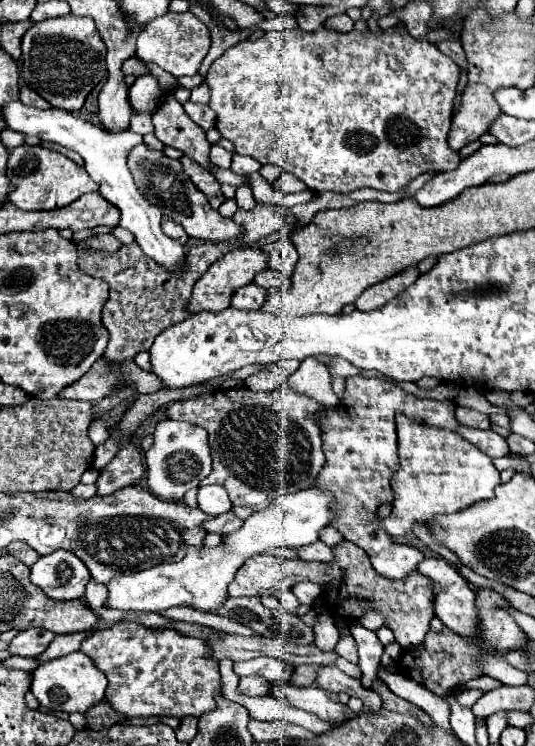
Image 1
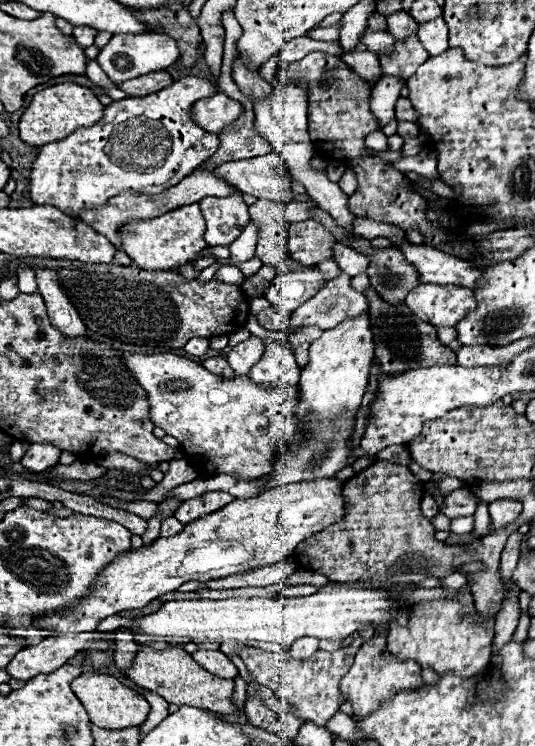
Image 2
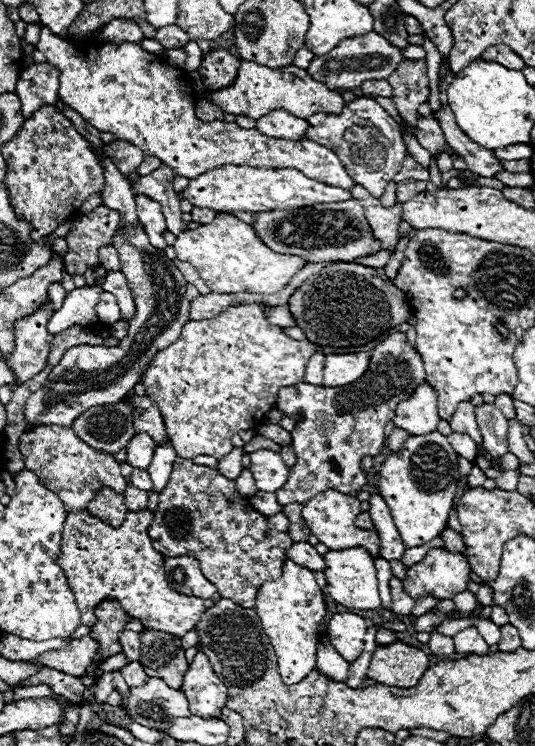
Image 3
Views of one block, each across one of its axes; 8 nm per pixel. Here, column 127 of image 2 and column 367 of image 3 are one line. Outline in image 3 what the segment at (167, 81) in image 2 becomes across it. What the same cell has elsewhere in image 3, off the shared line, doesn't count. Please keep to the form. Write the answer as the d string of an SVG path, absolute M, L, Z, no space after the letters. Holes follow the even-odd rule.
M368 80L368 82L362 84L362 92L364 94L376 94L376 96L392 98L392 88L390 88L388 80Z

